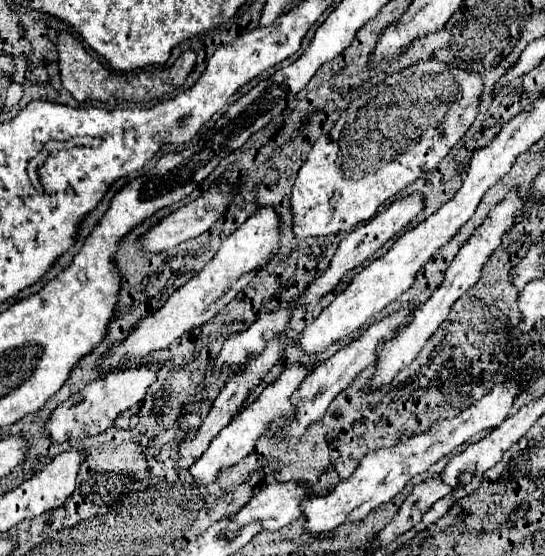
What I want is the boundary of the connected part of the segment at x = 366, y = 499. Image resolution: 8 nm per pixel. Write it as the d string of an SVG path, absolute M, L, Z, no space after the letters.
M523 379L505 381L503 385L495 385L483 399L469 405L465 411L461 411L455 417L449 417L445 421L437 421L429 431L413 435L409 439L399 441L395 447L379 449L363 457L357 471L337 485L329 495L325 497L311 497L301 501L301 511L305 515L305 531L307 533L327 533L333 531L339 525L357 525L361 523L375 507L391 501L403 487L419 473L427 471L433 463L437 463L441 457L451 455L459 445L469 441L473 435L483 433L487 429L493 429L505 421L509 415L509 409L513 405L515 395L521 393Z

